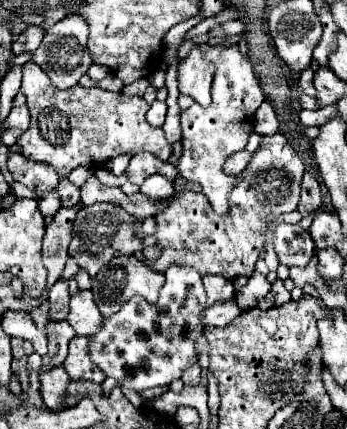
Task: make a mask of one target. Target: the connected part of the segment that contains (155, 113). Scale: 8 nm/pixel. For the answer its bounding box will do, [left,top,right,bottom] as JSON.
[146,100,166,126]

